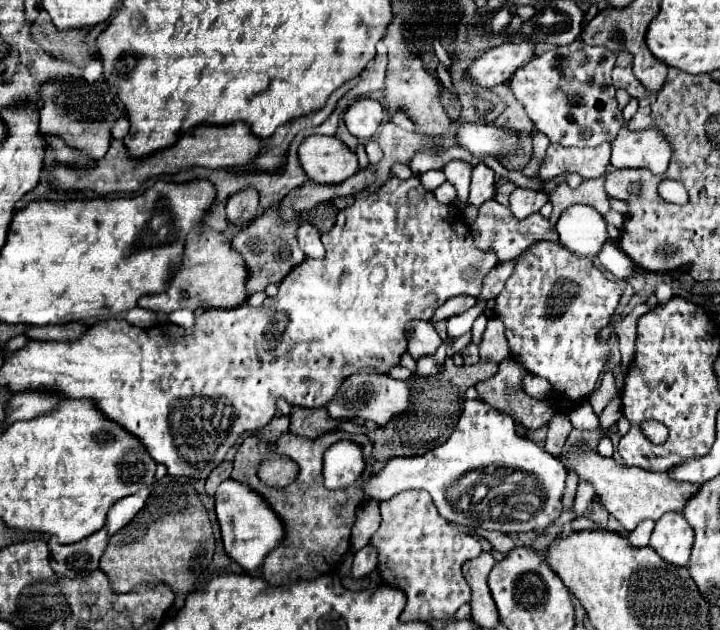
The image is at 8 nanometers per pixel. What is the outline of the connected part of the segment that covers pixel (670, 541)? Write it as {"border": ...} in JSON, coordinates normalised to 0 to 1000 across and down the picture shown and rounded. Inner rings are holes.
{"border":[[[924,814],[910,830],[901,865],[929,894],[954,897],[963,865],[963,840],[951,827],[949,814]]]}

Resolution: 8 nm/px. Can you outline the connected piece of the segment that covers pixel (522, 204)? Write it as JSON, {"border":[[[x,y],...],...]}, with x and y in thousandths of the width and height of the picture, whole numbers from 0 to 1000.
{"border":[[[718,297],[710,313],[707,313],[707,325],[710,335],[718,348],[729,348],[738,338],[746,338],[757,322],[760,322],[760,306],[757,303],[743,303],[743,300],[726,300]]]}

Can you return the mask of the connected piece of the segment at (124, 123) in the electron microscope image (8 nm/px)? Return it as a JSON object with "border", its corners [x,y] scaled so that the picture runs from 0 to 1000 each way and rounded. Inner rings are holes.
{"border":[[[168,183],[165,192],[163,192],[160,202],[157,202],[157,217],[160,217],[163,224],[171,224],[171,221],[176,217],[176,211],[179,211],[179,189],[176,189],[174,183]]]}

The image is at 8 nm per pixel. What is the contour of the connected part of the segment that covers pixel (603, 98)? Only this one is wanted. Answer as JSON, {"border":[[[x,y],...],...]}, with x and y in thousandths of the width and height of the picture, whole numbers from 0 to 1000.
{"border":[[[801,62],[793,71],[757,81],[754,87],[740,87],[740,97],[718,110],[704,135],[715,151],[715,157],[729,170],[743,202],[751,211],[757,211],[765,227],[776,227],[785,233],[829,233],[840,224],[851,224],[868,195],[857,170],[854,138],[849,135],[851,100],[854,100],[854,87],[846,78],[818,75]]]}

